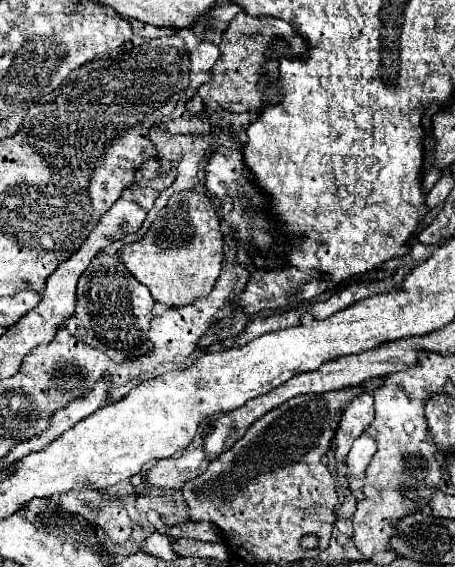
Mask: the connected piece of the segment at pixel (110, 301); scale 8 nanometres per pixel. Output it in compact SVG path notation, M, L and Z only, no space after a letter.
M98 253L96 259L90 263L86 275L80 279L78 285L78 305L76 305L76 313L66 321L66 329L70 333L74 333L74 337L78 337L80 341L84 341L86 345L104 351L112 361L116 363L124 363L126 359L138 359L146 353L150 353L154 349L152 341L148 339L148 331L150 331L150 321L156 317L154 313L154 299L148 291L146 285L138 283L130 271L126 271L124 263L120 261L118 255L110 257L104 253Z

